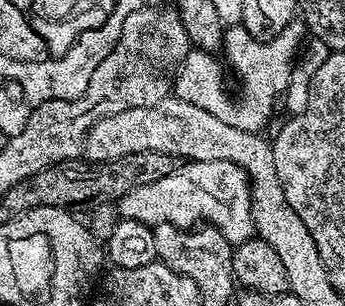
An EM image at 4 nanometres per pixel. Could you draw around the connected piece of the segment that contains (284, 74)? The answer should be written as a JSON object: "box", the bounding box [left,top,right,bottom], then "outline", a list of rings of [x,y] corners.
{"box":[173,20,307,134],"outline":[[[301,20],[289,22],[274,38],[259,40],[249,36],[238,39],[239,31],[234,28],[225,31],[224,53],[232,65],[238,69],[242,77],[242,91],[233,102],[226,86],[222,83],[222,66],[209,50],[192,48],[186,59],[178,67],[174,76],[173,97],[184,100],[188,104],[196,104],[196,108],[204,108],[204,112],[212,112],[216,120],[224,120],[224,124],[232,124],[232,128],[243,130],[249,134],[265,131],[269,118],[276,113],[277,104],[288,88],[290,73],[300,51],[303,49],[302,37],[307,37],[306,23]]]}

